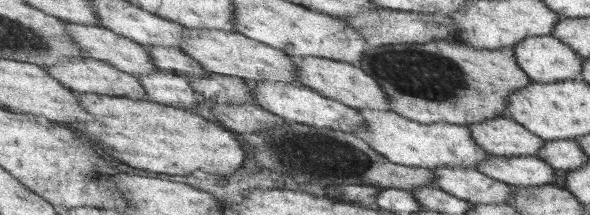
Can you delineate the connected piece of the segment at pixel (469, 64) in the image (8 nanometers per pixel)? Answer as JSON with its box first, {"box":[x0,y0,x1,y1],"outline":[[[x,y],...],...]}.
{"box":[360,40,531,126],"outline":[[[453,40],[370,46],[360,67],[381,84],[393,111],[425,124],[446,122],[470,126],[501,117],[507,97],[531,81],[517,66],[509,47],[476,49]]]}

